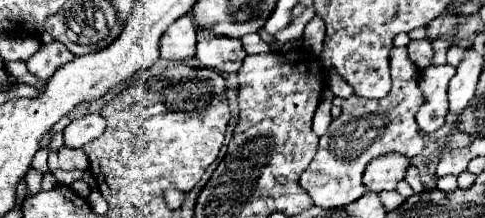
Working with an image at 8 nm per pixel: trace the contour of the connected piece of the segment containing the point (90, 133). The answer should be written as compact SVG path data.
M88 113L76 121L72 121L64 129L64 143L66 147L84 147L92 139L100 137L106 129L106 119L100 113Z

